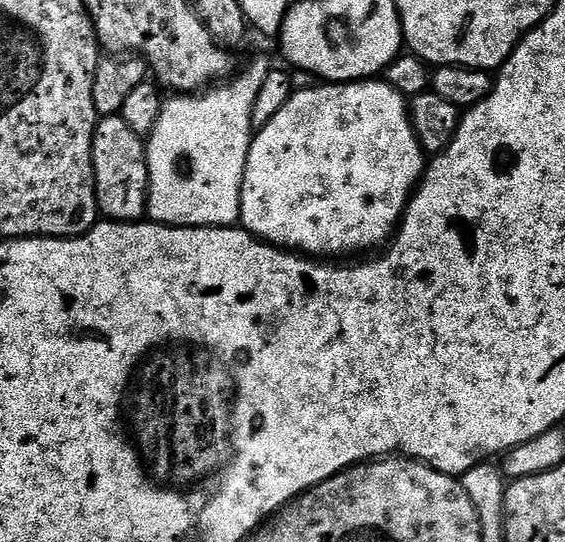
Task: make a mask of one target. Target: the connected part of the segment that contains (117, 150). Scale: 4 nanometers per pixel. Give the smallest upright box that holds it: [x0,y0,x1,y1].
[92,114,150,223]

